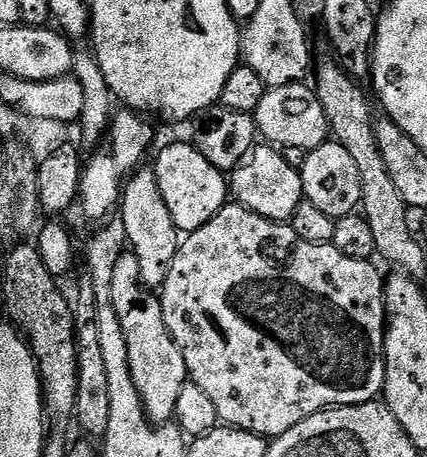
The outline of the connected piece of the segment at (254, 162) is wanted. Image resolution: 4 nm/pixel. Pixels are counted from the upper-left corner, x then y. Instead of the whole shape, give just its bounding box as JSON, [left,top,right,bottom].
[229,144,304,223]

